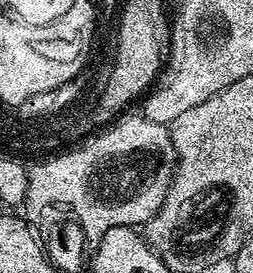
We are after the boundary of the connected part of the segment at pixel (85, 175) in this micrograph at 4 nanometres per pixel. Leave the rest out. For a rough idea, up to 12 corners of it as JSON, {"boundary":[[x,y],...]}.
{"boundary":[[122,115],[29,169],[24,212],[86,238],[144,226],[177,168],[168,128]]}

